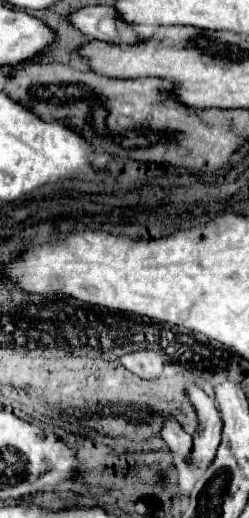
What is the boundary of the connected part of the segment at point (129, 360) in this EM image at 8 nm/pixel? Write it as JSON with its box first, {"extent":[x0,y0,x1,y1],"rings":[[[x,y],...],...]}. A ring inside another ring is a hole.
{"extent":[119,352,163,378],"rings":[[[131,352],[119,358],[119,362],[141,378],[159,378],[163,374],[163,360],[157,352]]]}

